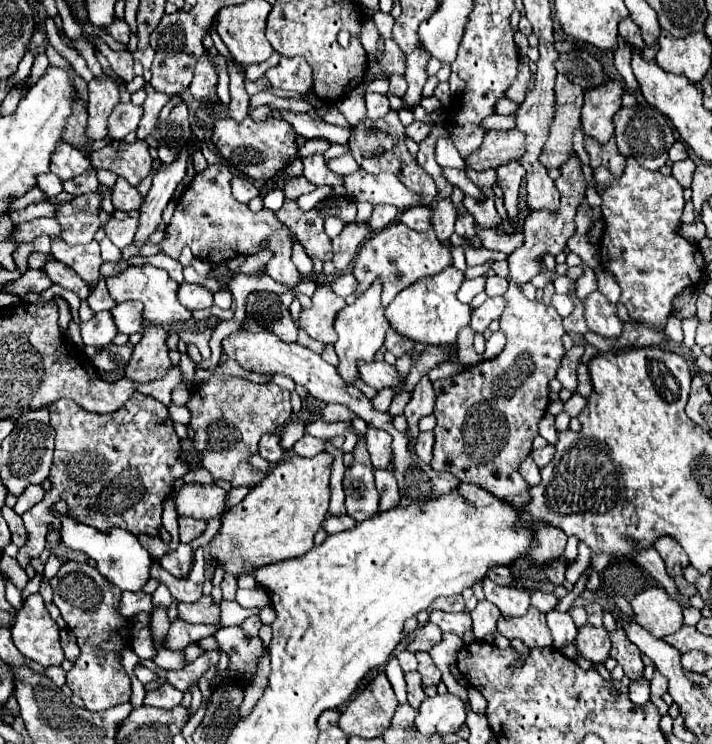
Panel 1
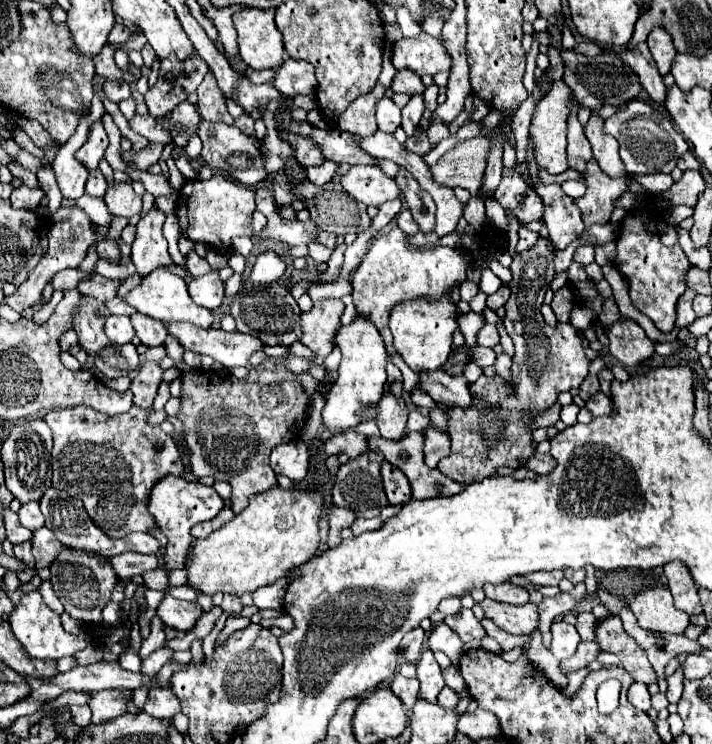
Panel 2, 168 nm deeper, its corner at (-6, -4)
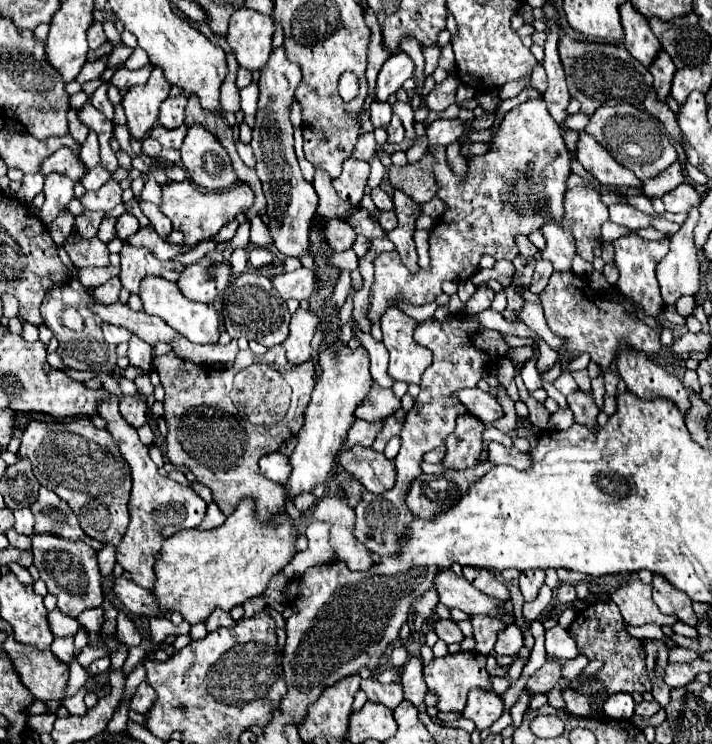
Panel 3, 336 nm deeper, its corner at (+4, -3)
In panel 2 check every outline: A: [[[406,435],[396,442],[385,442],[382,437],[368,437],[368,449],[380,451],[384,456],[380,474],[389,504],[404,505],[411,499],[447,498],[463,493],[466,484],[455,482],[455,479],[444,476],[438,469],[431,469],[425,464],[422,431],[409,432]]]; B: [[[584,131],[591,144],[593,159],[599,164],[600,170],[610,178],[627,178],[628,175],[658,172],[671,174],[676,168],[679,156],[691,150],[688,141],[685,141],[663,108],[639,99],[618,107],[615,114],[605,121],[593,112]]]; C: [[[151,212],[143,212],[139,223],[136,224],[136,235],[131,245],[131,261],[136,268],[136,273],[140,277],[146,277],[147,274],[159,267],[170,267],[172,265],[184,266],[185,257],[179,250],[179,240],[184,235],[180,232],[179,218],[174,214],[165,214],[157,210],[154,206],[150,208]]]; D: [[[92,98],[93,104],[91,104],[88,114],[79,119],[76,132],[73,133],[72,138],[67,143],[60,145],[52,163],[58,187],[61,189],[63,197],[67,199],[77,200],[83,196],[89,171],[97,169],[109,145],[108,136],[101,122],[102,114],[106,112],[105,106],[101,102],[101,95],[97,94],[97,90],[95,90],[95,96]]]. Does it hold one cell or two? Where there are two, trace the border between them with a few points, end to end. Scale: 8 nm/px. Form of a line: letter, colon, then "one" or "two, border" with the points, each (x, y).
A: two, border (384, 461), (392, 463), (407, 478), (412, 498)
B: two, border (604, 121), (602, 123), (602, 130), (617, 142), (620, 160), (628, 174)
C: two, border (166, 216), (162, 224), (162, 235), (166, 241), (169, 255), (176, 264)
D: two, border (100, 119), (89, 128), (87, 139), (74, 152), (74, 157), (88, 171)

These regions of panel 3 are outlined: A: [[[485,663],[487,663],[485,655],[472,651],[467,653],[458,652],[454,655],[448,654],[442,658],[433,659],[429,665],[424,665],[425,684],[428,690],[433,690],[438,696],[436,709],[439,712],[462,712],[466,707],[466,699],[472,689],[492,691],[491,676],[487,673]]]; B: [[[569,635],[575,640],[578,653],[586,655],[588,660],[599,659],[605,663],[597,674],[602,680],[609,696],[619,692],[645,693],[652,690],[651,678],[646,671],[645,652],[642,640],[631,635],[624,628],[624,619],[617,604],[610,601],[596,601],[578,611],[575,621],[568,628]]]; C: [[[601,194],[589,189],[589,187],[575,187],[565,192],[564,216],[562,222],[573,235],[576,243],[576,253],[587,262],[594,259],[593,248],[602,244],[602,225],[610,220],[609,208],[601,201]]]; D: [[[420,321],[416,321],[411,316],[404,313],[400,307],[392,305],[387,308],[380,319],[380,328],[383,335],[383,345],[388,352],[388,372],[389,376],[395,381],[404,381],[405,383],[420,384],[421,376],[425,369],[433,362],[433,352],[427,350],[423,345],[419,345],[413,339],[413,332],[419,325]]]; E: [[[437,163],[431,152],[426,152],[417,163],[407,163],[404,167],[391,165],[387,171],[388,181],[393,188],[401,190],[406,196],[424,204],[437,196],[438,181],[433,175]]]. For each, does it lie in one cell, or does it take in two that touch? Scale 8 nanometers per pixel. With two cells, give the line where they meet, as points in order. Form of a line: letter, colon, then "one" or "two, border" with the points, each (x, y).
A: one
B: one
C: one
D: one
E: one

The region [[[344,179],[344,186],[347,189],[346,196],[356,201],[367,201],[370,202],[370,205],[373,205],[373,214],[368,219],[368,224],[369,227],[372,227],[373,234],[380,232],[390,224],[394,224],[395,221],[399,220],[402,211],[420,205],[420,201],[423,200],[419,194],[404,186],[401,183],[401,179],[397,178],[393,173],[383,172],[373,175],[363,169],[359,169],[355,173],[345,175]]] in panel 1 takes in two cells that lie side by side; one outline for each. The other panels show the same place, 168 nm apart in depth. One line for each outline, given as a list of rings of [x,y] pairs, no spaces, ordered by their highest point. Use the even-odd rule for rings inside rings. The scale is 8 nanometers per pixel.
[[[359,169],[344,176],[346,196],[356,201],[367,201],[370,205],[387,204],[401,212],[420,205],[423,199],[419,194],[409,190],[395,174],[383,172],[373,175]]]
[[[377,204],[373,205],[372,213],[371,218],[368,219],[368,224],[369,227],[372,227],[372,233],[374,234],[398,221],[401,211],[391,205]]]

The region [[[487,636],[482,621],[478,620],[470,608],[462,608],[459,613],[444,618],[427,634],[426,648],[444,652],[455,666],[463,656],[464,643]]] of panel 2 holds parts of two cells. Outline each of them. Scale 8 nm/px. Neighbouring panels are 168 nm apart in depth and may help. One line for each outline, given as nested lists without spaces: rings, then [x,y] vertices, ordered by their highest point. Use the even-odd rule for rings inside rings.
[[[462,608],[459,613],[444,618],[445,624],[456,634],[459,634],[460,640],[464,643],[478,638],[481,640],[487,636],[482,621],[478,620],[470,608]]]
[[[445,622],[438,623],[430,633],[427,634],[425,642],[426,648],[437,652],[444,652],[455,666],[459,665],[459,660],[463,656],[464,642]]]

